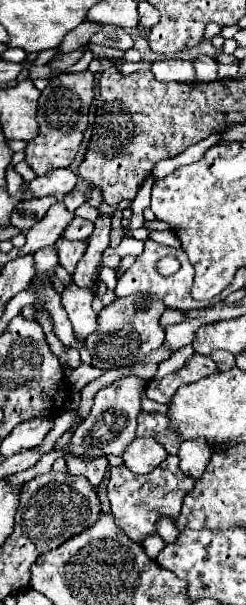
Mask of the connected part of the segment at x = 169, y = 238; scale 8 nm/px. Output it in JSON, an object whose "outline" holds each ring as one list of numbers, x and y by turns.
{"outline":[[165,230,165,231,151,231,150,239,162,243,166,246,171,246,175,248,181,248,180,247,180,241,176,237,175,233,173,233,171,230]]}

